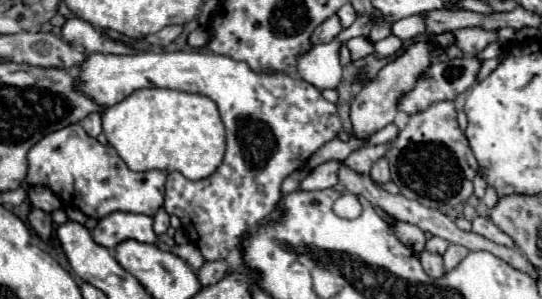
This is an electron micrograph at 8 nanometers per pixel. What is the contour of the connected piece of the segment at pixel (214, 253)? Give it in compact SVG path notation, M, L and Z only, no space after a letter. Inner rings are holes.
M139 52L139 54L89 54L79 66L77 90L93 98L99 106L113 106L141 88L171 88L191 94L203 94L217 102L221 120L227 130L227 150L219 168L203 180L187 180L179 172L167 174L165 204L169 214L179 216L181 226L193 246L197 246L205 260L225 260L231 248L237 248L243 234L265 220L281 198L281 182L297 168L301 168L325 142L333 140L341 130L341 118L337 106L327 102L321 92L307 84L303 78L289 74L253 72L245 62L237 62L229 56L213 52Z

